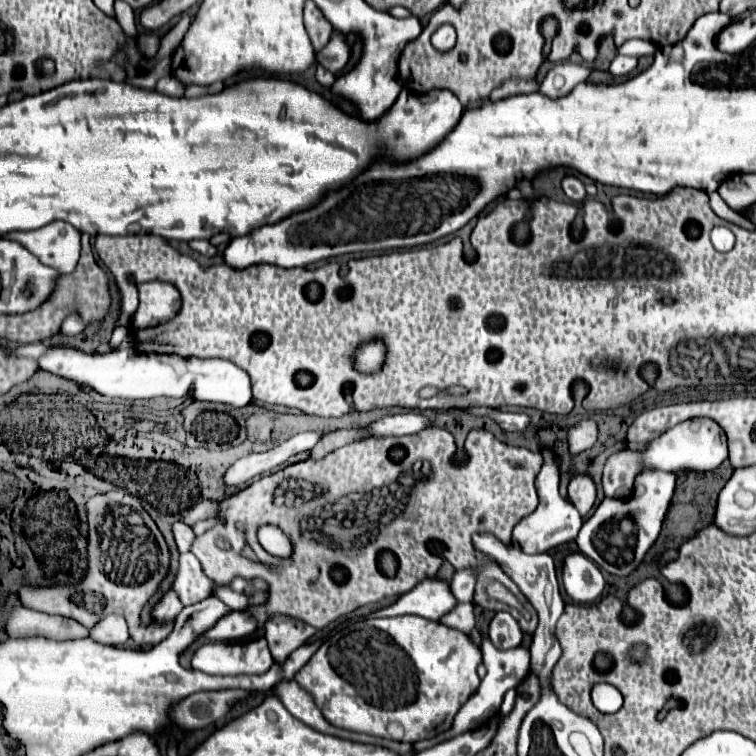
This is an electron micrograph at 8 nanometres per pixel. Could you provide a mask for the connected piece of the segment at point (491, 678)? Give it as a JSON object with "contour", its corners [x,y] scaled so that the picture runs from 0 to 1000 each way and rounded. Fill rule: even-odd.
{"contour":[[[646,844],[638,847],[638,870],[640,870],[640,881],[643,881],[643,894],[638,899],[638,905],[632,907],[632,913],[619,923],[619,929],[606,939],[603,950],[601,950],[601,958],[595,966],[585,968],[585,976],[593,979],[598,974],[606,974],[611,968],[619,968],[619,966],[627,966],[627,960],[638,960],[643,958],[643,952],[653,950],[661,939],[661,931],[664,931],[664,923],[669,918],[669,913],[675,910],[683,910],[698,892],[698,884],[701,884],[701,862],[698,857],[693,854],[683,854],[683,857],[675,857],[675,860],[659,860]]]}

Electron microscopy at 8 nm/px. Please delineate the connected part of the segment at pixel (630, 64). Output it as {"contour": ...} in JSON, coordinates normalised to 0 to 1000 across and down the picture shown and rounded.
{"contour":[[[815,74],[807,85],[807,95],[812,101],[825,101],[825,98],[833,98],[844,85],[844,77],[841,74]]]}

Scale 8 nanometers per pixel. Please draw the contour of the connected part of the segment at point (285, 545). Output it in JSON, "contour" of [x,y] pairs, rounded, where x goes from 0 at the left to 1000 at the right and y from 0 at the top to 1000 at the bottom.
{"contour":[[[347,696],[341,701],[341,714],[362,735],[376,738],[376,735],[384,735],[384,730],[386,730],[384,714],[365,696]]]}

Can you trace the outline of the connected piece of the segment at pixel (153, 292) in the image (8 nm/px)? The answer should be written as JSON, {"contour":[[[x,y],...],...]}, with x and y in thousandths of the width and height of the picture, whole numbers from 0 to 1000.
{"contour":[[[193,373],[185,376],[185,405],[175,421],[177,434],[209,431],[225,421],[238,407],[238,389],[228,376]]]}

